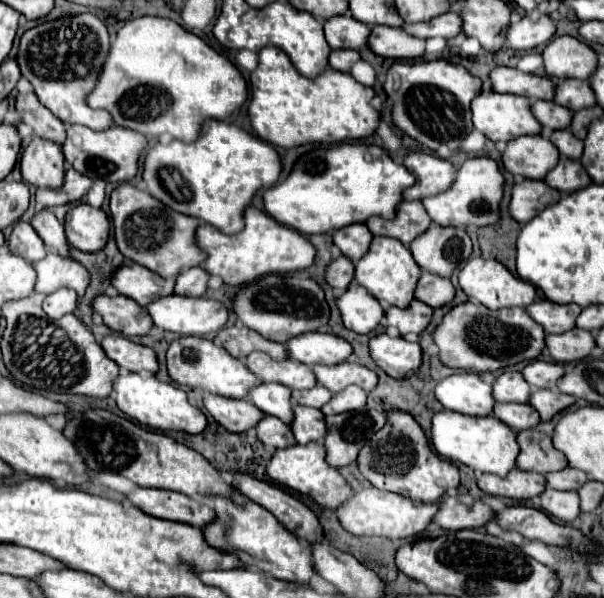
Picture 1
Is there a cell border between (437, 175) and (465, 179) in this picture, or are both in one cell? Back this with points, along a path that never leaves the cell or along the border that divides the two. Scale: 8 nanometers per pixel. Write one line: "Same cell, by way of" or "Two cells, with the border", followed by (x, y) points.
Two cells, with the border (420, 200), (449, 189), (453, 185), (455, 171)

